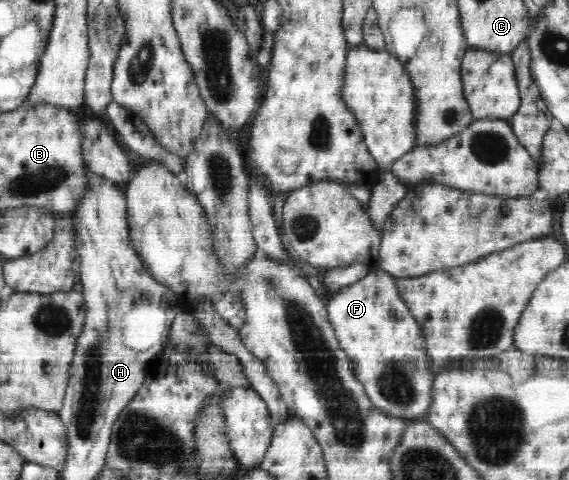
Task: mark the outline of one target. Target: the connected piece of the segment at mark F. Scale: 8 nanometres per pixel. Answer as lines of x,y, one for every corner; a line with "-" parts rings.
380,268
369,270
362,280
329,295
326,309
340,348
350,359
352,373
364,385
372,404
403,419
428,412
436,374
424,349
422,327
400,297
396,277

